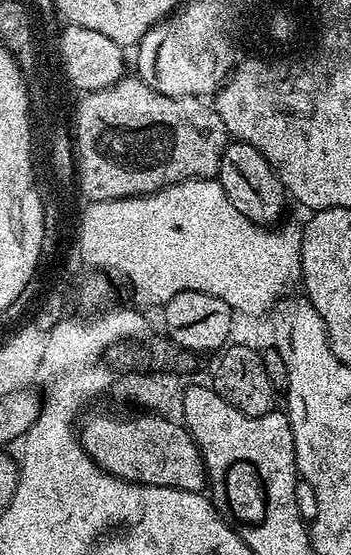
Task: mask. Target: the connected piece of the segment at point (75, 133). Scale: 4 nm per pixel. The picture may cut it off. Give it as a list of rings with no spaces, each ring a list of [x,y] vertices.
[[[122,77],[118,83],[107,85],[98,91],[87,91],[80,96],[77,108],[73,111],[73,123],[71,122],[72,145],[75,148],[75,183],[86,195],[86,200],[98,199],[129,199],[133,195],[150,195],[164,187],[170,187],[176,183],[182,183],[188,179],[212,179],[219,169],[219,161],[223,157],[223,149],[227,142],[227,132],[223,121],[219,117],[216,106],[209,107],[201,97],[167,97],[155,89],[151,89],[139,77]]]

